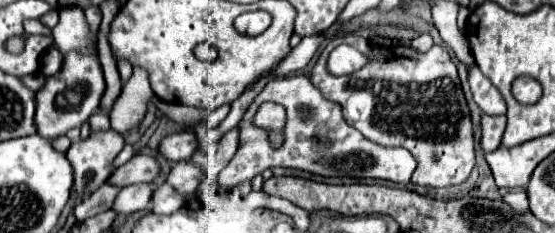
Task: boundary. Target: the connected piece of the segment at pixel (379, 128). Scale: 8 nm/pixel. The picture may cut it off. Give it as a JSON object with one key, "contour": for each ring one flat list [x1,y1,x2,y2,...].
{"contour":[[362,35,332,39,312,69,312,85,318,87,326,99,336,101,344,111,346,123,358,129,366,139,380,145,408,149,418,161,418,169,412,173,412,183,428,187,464,183,476,165,474,129,458,71,448,49,434,45,430,51,420,53,408,45,390,45,372,57,372,63,360,71,336,77,324,63,328,61,330,51,342,43,352,45,366,55,374,53]]}

